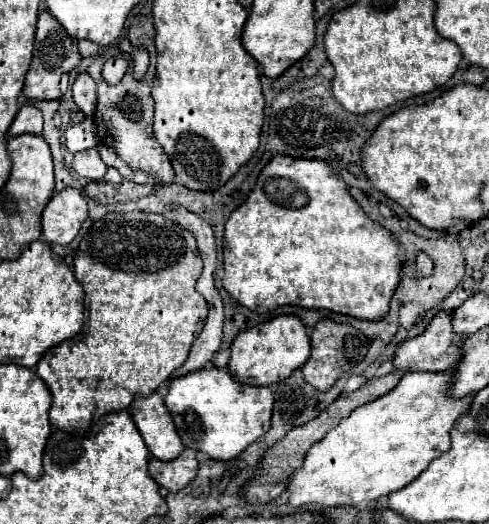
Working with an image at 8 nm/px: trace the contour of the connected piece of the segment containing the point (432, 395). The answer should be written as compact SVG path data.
M450 370L442 374L408 372L390 394L358 406L316 442L304 456L302 468L290 474L286 486L288 504L294 508L304 504L324 504L326 508L358 506L408 486L434 458L450 450L450 430L472 402L472 398L450 402L446 386L450 386Z

